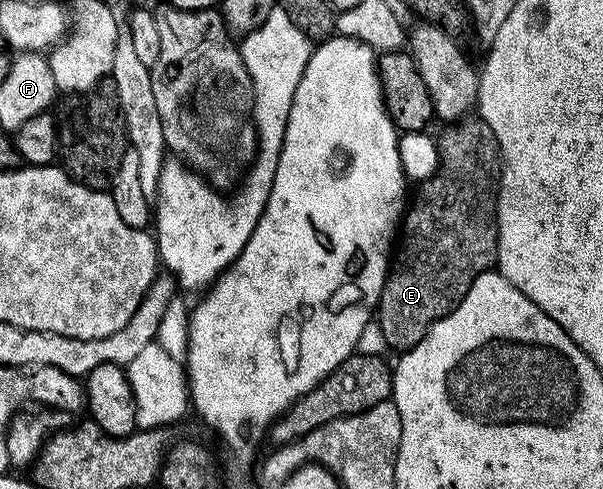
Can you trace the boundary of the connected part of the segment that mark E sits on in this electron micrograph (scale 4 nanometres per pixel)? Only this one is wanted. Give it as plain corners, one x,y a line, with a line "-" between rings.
480,117
462,118
444,129
446,131
437,139
437,152
441,163
430,179
420,180
418,187
421,188
418,189
417,196
414,199
412,196
411,202
408,204
399,228
399,246
396,248
395,258
389,264
389,273
385,276
385,284
377,302
375,321
383,329
386,348
393,350
394,347
397,353
410,351
415,345
419,345
419,341
423,341
423,337
431,329
431,325
447,313
455,310
459,301
463,301
463,297
467,297
467,289
471,289
475,277
479,277
485,271
490,270
497,262
497,197
501,193
501,168
503,166
501,146
497,143
495,133
491,133
491,125
487,125
487,121
483,121

